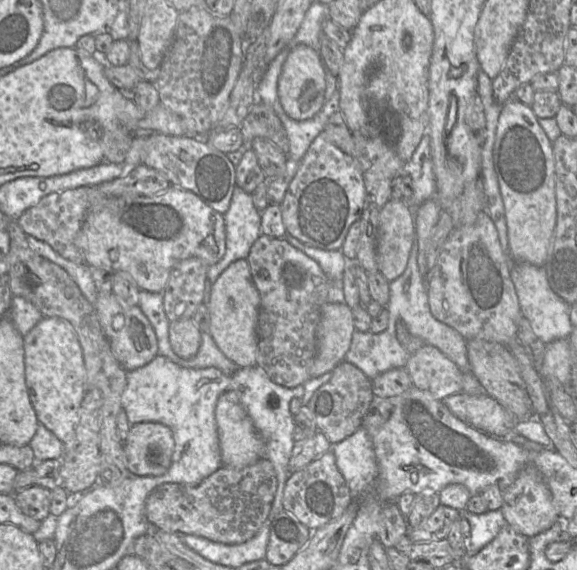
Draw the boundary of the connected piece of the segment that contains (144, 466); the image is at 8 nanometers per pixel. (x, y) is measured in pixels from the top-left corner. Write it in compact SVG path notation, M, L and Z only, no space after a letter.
M134 424L124 441L126 466L136 476L161 476L171 465L174 447L173 433L166 425Z

